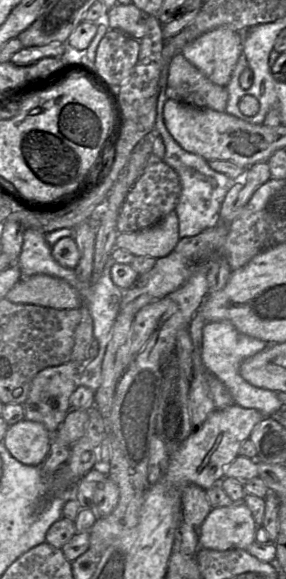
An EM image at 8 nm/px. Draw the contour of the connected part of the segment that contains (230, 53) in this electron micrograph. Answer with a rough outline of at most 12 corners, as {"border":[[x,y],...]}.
{"border":[[219,27],[181,54],[226,87],[242,54],[242,36]]}

